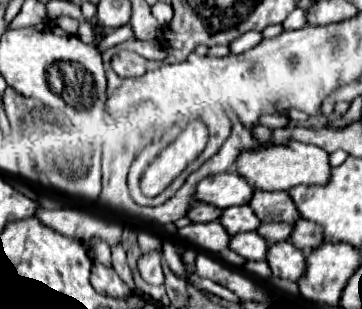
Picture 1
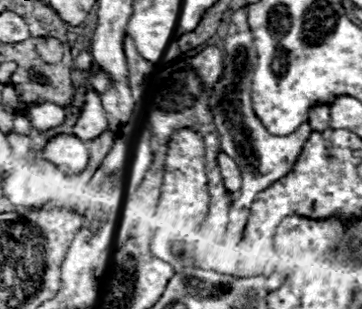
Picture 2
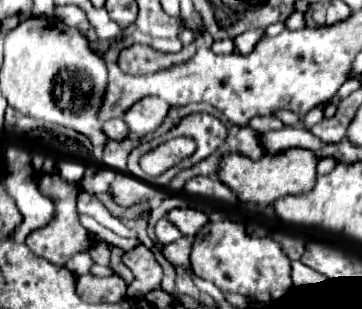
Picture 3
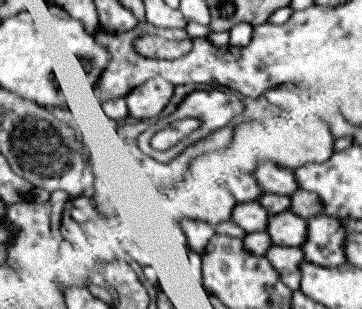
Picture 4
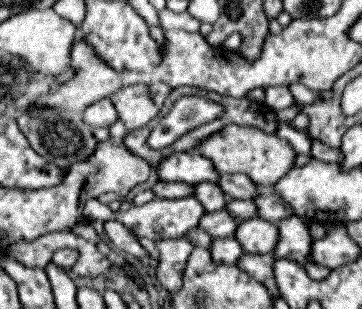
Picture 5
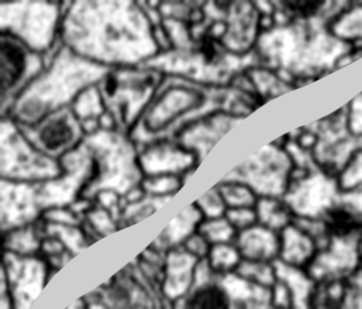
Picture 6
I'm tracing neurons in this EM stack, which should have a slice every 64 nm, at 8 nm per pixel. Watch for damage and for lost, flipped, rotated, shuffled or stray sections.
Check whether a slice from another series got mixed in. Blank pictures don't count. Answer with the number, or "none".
2

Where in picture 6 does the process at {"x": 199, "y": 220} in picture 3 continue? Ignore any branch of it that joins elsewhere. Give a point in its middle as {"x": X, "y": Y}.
{"x": 179, "y": 277}

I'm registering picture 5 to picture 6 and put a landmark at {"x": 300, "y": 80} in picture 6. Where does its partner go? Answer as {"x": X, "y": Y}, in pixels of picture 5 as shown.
{"x": 309, "y": 92}

